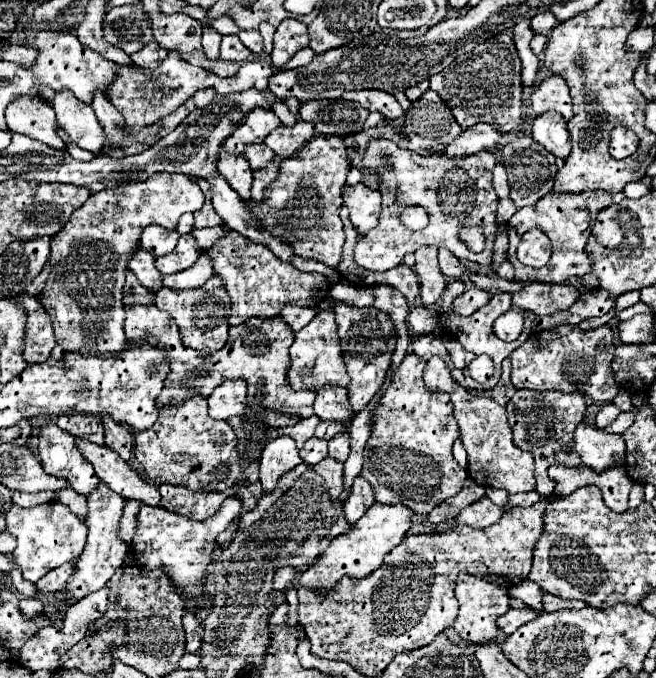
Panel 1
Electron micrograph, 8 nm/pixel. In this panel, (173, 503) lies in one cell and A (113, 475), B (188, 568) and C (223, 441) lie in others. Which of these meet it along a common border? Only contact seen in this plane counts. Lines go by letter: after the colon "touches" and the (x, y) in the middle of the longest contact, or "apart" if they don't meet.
A: touches (159, 494)
B: touches (190, 517)
C: touches (192, 488)

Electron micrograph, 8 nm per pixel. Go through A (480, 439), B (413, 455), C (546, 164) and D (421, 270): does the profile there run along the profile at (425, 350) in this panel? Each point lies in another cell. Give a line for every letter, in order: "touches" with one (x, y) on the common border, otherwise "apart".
A: touches (441, 358)
B: touches (418, 356)
C: apart
D: apart

